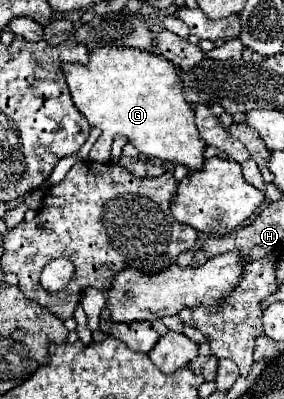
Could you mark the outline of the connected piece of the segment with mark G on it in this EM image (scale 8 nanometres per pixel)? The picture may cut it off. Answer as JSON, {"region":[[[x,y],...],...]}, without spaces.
{"region":[[[104,46],[100,50],[90,52],[88,64],[62,64],[62,68],[66,74],[66,82],[68,82],[74,106],[86,116],[86,120],[92,128],[102,130],[98,142],[90,150],[92,160],[108,162],[110,160],[110,144],[112,144],[114,136],[122,134],[146,158],[158,158],[162,162],[184,164],[190,170],[202,168],[202,164],[204,164],[202,152],[204,152],[206,144],[200,140],[200,134],[194,126],[194,110],[182,96],[182,80],[180,80],[178,70],[172,62],[168,62],[166,58],[162,58],[158,54],[142,52],[136,48]]]}

